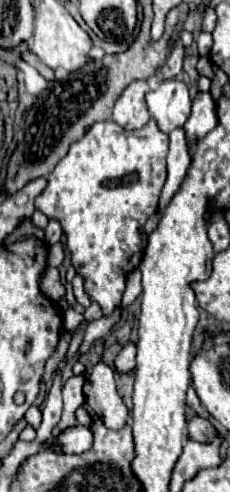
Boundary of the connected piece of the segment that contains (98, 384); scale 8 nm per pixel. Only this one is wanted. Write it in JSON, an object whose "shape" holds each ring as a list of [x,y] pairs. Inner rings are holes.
{"shape":[[[99,361],[91,367],[83,391],[85,391],[85,401],[95,413],[99,413],[105,427],[119,431],[127,425],[129,409],[119,397],[113,369],[105,361]]]}

